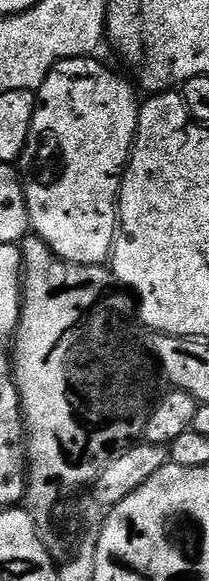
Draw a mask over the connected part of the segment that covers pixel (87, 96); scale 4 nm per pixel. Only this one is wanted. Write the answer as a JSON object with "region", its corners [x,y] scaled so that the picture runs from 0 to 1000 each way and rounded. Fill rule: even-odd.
{"region":[[[349,98],[249,115],[172,157],[182,186],[163,189],[134,246],[96,272],[148,396],[254,435],[388,456],[507,456],[531,448],[574,401],[565,327],[622,277],[622,258],[641,255],[670,186],[665,169],[641,169],[646,148],[598,131],[560,133],[459,100]]]}

